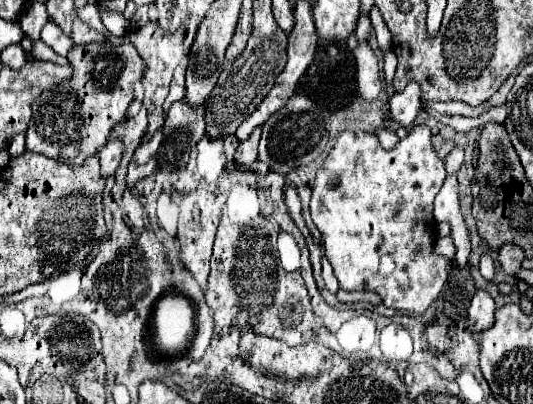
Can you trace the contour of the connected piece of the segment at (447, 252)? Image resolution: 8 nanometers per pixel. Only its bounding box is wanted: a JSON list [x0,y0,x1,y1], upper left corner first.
[433,237,457,259]

